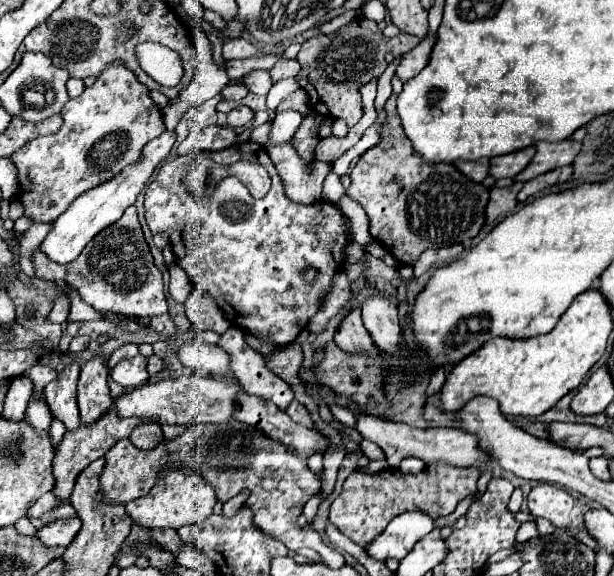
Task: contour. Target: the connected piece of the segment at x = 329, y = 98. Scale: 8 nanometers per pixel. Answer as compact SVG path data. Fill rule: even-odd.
M362 16L354 18L340 30L328 36L314 36L306 40L298 52L298 62L302 64L302 72L296 76L298 84L306 90L310 98L310 108L324 118L344 118L348 128L358 124L362 118L362 98L360 86L378 78L386 70L386 54L400 56L412 50L420 40L400 32L394 38L386 38L376 22L366 20Z

